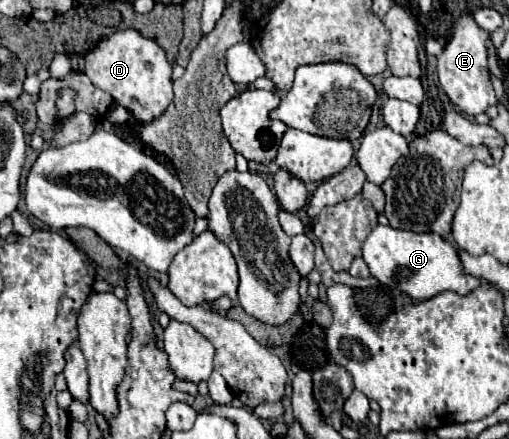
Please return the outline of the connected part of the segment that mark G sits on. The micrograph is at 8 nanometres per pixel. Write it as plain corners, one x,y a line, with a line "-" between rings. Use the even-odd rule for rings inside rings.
379,224
363,244
363,260
367,262
369,272
381,284
399,288
415,300
427,300
445,290
469,294
479,286
479,280
475,276
463,274
455,246
437,234
415,234
409,230
395,230
391,226

